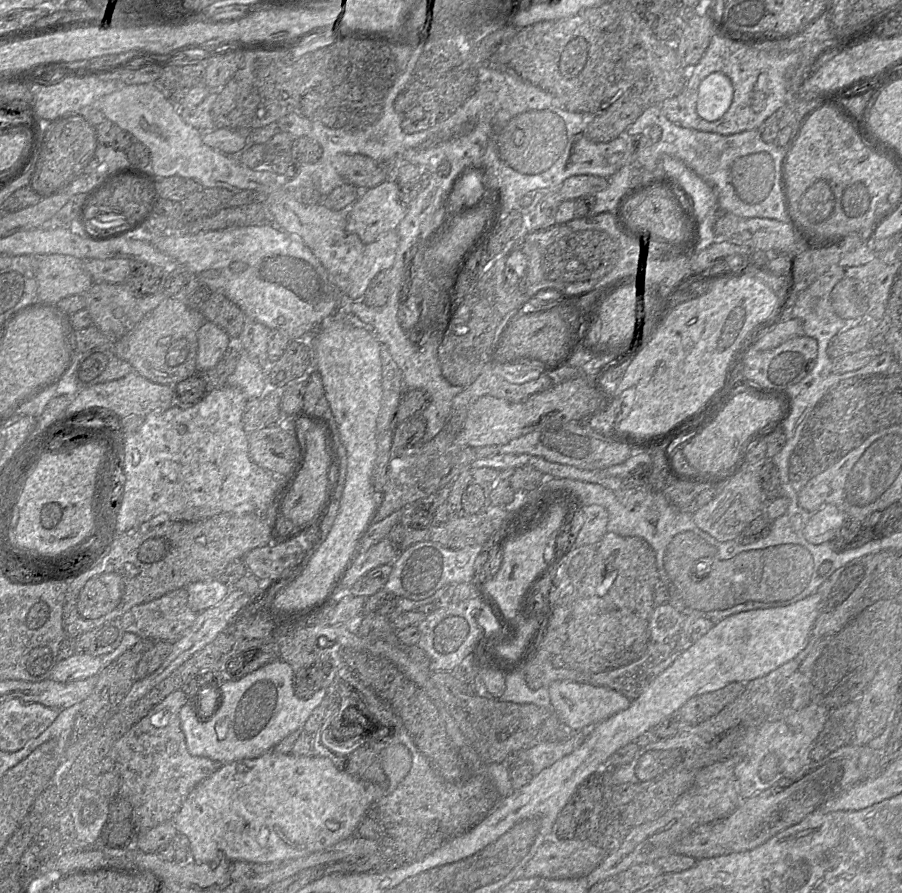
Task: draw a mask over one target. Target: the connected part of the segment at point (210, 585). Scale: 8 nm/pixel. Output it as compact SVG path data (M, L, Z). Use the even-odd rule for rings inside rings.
M220 579L198 581L188 584L188 605L196 613L221 603L231 591L231 586Z

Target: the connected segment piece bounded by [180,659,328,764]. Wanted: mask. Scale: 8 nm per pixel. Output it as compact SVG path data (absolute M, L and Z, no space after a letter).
M279 659L245 675L236 681L224 681L220 686L218 705L211 713L199 713L193 702L187 702L180 710L180 724L185 736L186 747L194 756L207 757L221 764L251 759L269 752L291 733L303 729L313 710L328 693L321 688L310 698L299 698L294 692L294 672L292 667Z

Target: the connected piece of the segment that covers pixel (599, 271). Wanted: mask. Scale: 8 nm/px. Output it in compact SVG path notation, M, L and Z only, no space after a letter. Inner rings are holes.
M584 230L563 237L547 249L543 257L545 279L556 282L585 282L609 273L619 258L619 240L604 231Z

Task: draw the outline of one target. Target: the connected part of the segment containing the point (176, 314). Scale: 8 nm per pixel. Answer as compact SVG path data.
M167 297L153 311L147 314L128 334L111 343L111 352L128 362L133 371L149 381L168 386L176 386L197 373L197 333L206 319L200 311L191 309L182 297Z

